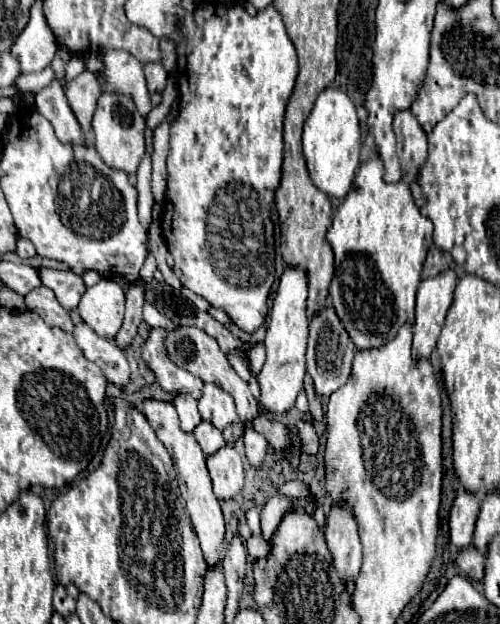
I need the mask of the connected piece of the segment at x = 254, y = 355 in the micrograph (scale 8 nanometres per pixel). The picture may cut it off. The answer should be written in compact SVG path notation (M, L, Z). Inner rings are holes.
M258 341L250 349L250 369L252 369L252 375L260 373L262 365L264 365L264 359L266 359L266 347L264 347L262 341Z

